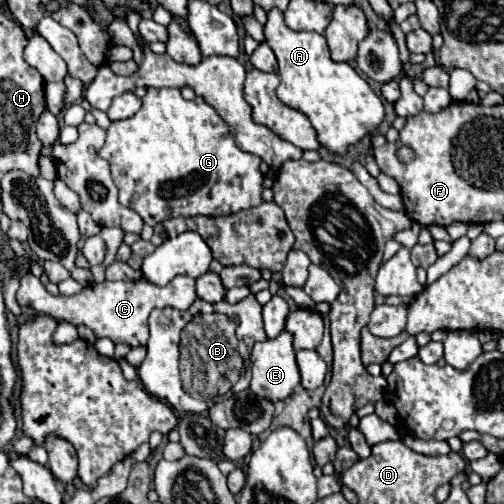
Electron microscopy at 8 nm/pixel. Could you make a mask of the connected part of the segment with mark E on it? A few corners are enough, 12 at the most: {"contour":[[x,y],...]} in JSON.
{"contour":[[292,335],[256,343],[250,389],[270,401],[300,385]]}

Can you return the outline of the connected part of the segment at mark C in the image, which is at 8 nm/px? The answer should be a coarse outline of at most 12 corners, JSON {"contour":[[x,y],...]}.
{"contour":[[32,273],[16,301],[86,325],[114,345],[146,345],[156,307],[188,309],[194,279],[158,287],[104,281],[50,295]]}

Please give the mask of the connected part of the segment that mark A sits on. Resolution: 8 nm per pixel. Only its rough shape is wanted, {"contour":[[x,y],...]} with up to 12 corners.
{"contour":[[268,11],[276,95],[346,153],[378,129],[380,97],[324,35]]}

